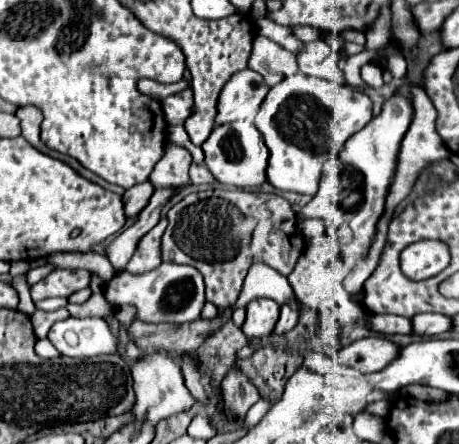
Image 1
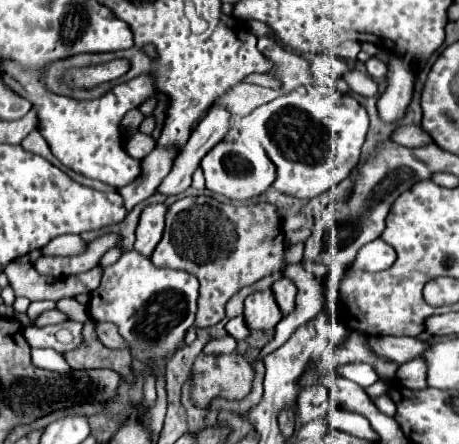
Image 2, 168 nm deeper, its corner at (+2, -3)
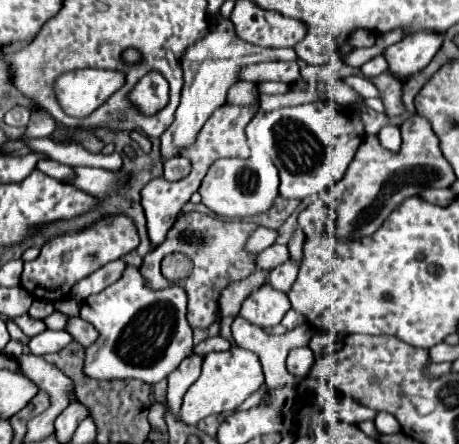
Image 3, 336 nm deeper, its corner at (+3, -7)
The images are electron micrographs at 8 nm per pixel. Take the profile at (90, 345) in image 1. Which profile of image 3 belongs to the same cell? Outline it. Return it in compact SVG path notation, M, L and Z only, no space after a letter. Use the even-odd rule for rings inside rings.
M46 330L42 334L32 336L28 342L28 348L32 354L44 356L44 354L62 350L66 344L70 344L70 340L72 340L72 336L66 330Z

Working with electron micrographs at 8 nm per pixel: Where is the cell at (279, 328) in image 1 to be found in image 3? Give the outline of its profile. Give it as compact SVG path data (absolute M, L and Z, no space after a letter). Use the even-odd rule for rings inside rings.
M290 258L288 262L276 266L274 270L270 270L270 276L268 276L268 284L280 292L290 292L294 280L298 276L298 264Z

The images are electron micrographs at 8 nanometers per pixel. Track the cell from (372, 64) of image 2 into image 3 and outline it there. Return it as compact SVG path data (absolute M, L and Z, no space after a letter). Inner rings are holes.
M376 56L376 58L372 58L370 62L366 62L366 64L364 64L360 70L364 72L364 76L368 76L368 78L374 78L374 76L378 76L378 74L386 72L386 68L388 68L386 60L384 60L382 56Z

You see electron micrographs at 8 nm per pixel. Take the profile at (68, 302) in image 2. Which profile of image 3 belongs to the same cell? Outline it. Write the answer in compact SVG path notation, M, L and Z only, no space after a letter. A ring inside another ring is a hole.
M54 312L54 314L50 314L44 322L46 322L46 326L48 326L50 330L64 330L66 324L68 324L68 320L70 320L70 316L66 316L64 312Z

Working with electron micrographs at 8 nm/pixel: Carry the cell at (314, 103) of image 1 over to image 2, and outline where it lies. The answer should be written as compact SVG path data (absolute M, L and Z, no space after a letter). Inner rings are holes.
M309 86L255 108L241 124L245 132L263 144L267 156L277 166L273 188L295 198L311 200L345 180L359 164L369 116L353 96L325 86Z

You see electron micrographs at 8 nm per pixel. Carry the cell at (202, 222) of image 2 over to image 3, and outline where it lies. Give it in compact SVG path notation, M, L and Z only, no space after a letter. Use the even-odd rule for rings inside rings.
M184 212L176 218L172 228L168 230L166 240L144 256L140 272L144 274L150 288L166 288L172 282L166 280L160 272L162 258L174 252L186 254L192 260L194 268L188 278L178 280L176 284L182 286L188 294L188 324L192 328L210 328L218 320L218 312L220 312L218 300L220 300L222 290L228 286L228 282L244 280L256 270L258 254L246 250L246 240L256 228L258 224L254 222L220 220L210 214L202 214L202 212Z

